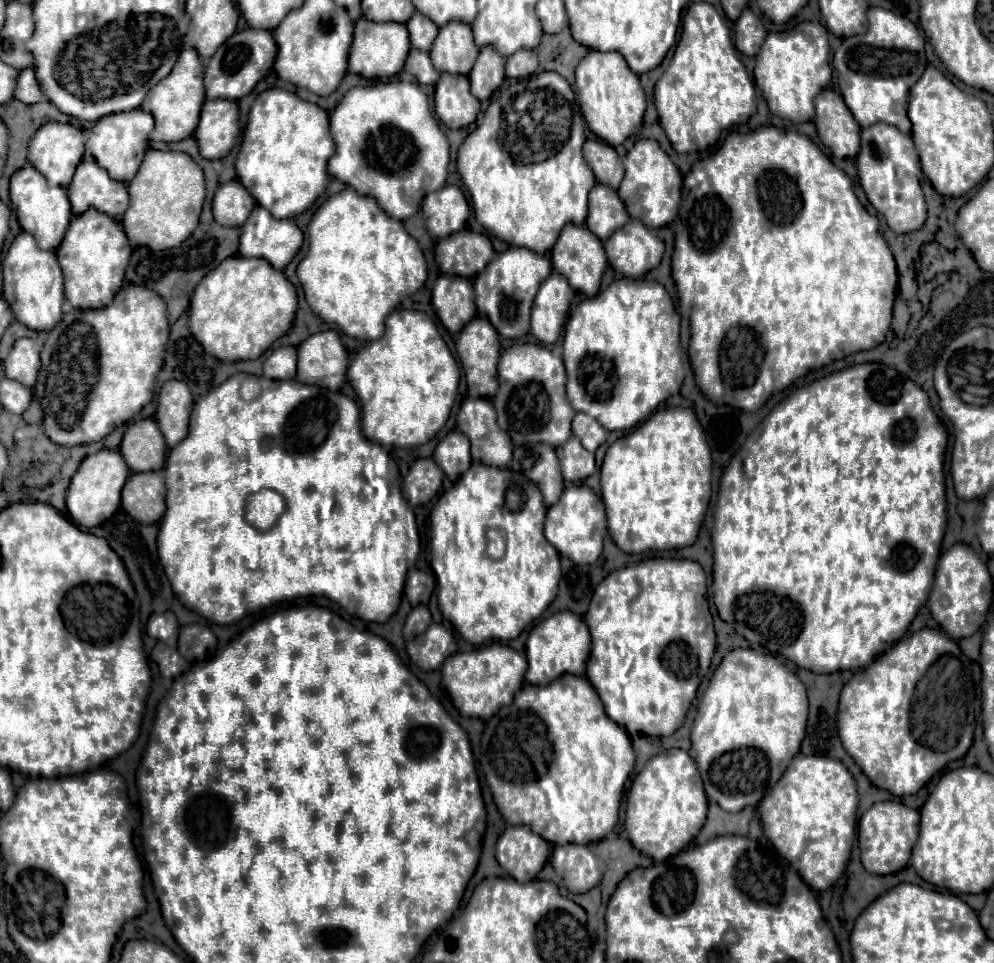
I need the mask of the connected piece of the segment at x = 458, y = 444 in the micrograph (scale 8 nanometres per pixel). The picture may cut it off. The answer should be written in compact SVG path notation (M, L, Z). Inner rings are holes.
M450 432L434 450L436 464L444 470L448 480L456 482L458 476L470 468L470 442L462 432Z

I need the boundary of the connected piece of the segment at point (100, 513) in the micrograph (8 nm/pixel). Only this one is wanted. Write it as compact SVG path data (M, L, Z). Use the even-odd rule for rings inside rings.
M100 450L98 454L84 458L70 482L66 498L68 514L72 516L72 520L86 528L94 528L106 522L120 506L120 494L128 476L130 468L126 468L126 462L122 460L122 454L118 450Z

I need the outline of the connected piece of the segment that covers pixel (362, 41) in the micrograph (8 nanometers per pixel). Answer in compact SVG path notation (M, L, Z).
M360 18L354 24L354 44L350 46L348 72L360 74L368 80L390 78L404 68L408 52L410 52L410 40L408 40L408 32L406 32L406 24L376 23L370 22L366 18Z

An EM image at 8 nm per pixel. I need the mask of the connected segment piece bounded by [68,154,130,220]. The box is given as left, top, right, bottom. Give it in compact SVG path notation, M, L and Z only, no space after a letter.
M86 154L80 162L68 188L68 198L74 214L82 214L86 208L96 208L116 220L120 220L130 202L128 186L110 180L108 172L100 168L90 154Z

